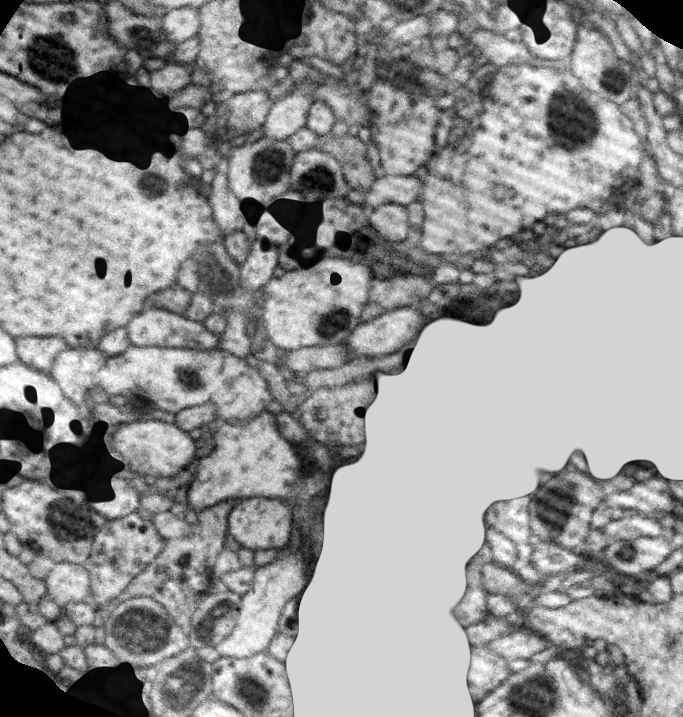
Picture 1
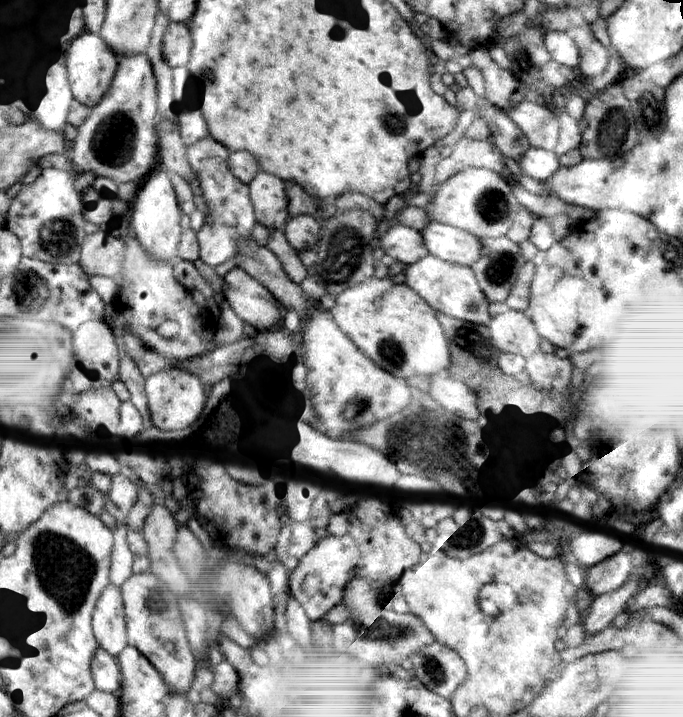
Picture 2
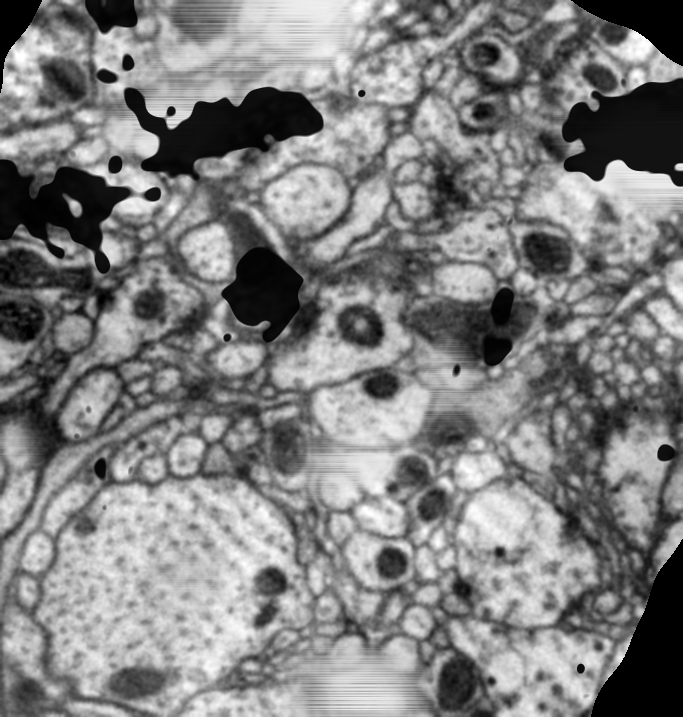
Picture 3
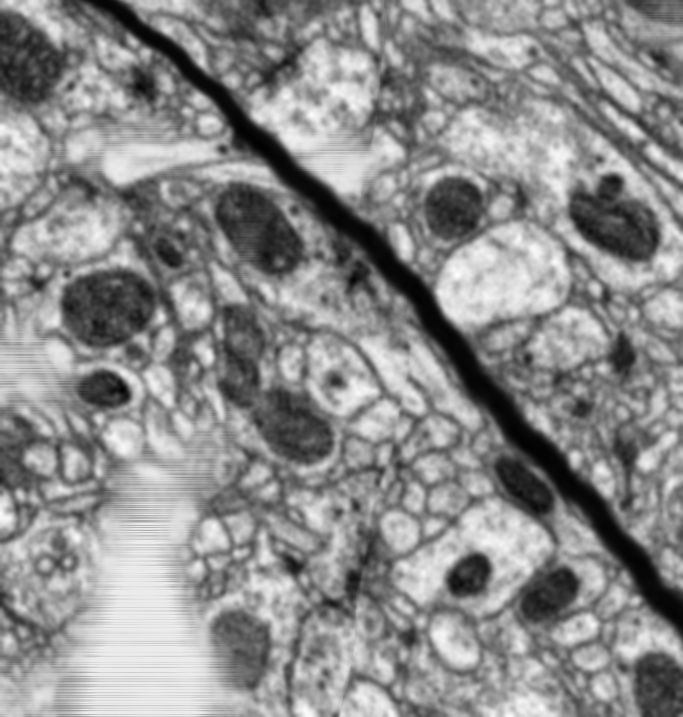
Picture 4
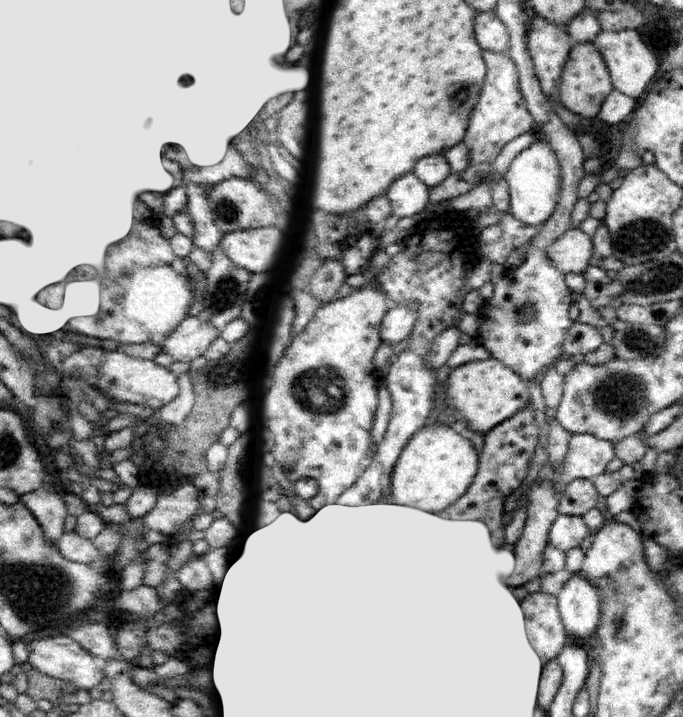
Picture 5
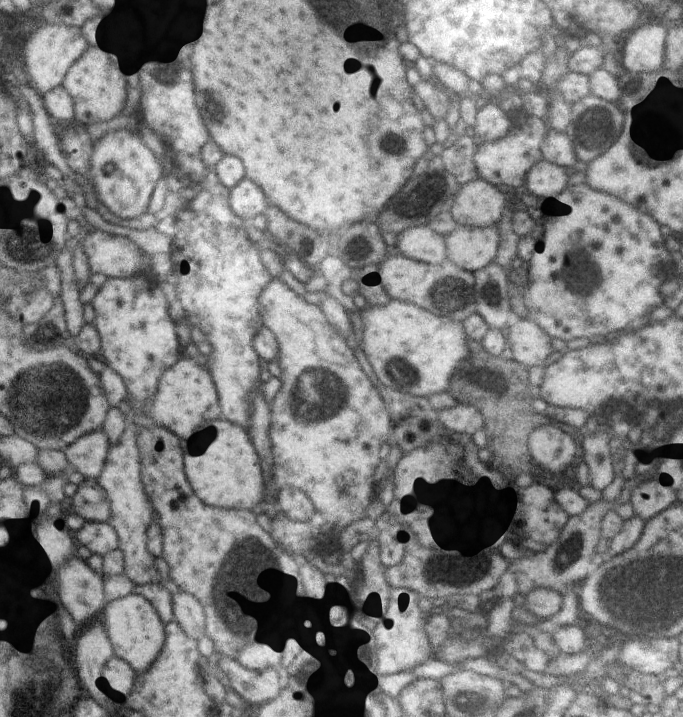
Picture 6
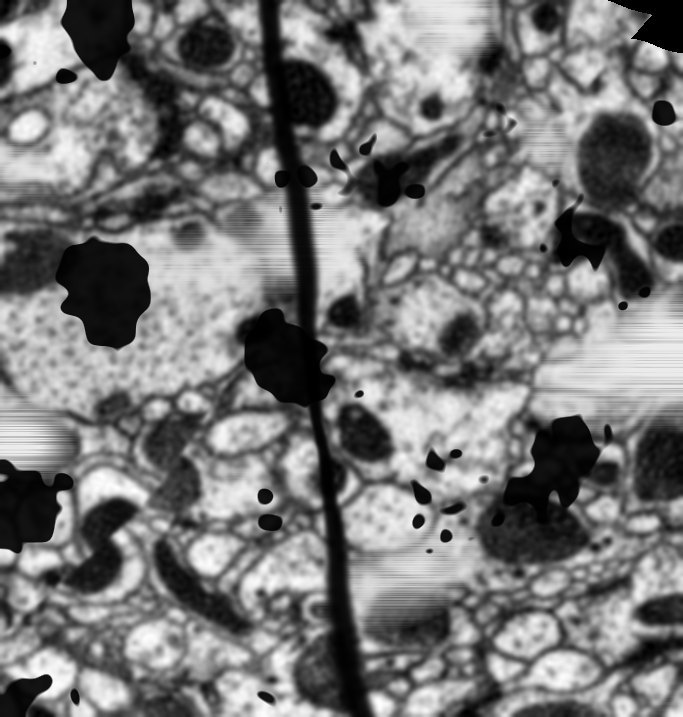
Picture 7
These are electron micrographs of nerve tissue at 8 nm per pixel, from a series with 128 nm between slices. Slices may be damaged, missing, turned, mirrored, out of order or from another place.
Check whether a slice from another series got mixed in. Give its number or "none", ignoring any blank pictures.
4

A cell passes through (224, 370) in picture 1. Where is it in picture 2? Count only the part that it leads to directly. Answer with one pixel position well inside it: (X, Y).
(229, 215)

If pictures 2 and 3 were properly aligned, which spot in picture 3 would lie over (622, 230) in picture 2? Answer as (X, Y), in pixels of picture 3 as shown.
(512, 612)

